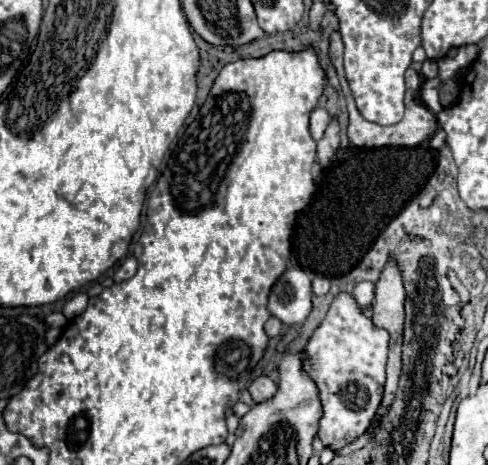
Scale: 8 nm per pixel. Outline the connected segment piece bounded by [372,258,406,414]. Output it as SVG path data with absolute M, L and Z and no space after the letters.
M392 258L386 262L386 268L382 268L382 274L376 282L374 294L376 294L374 304L372 304L374 326L390 332L390 354L388 354L388 368L386 368L384 398L382 398L382 404L378 408L378 414L386 414L392 400L394 400L394 392L398 388L398 376L400 376L400 368L402 368L402 330L404 330L404 300L406 300L406 290L404 290L404 284L402 284L400 268L398 268L398 264L394 264Z

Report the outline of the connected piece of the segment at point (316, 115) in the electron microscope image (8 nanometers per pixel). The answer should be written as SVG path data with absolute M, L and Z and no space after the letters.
M316 108L310 114L310 134L312 134L314 140L320 140L322 138L328 122L330 122L330 114L326 110L322 110L322 108Z

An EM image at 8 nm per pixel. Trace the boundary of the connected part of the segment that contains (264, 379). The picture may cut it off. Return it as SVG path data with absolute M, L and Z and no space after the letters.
M258 376L250 384L248 390L250 390L254 402L264 402L264 400L268 400L268 398L272 398L276 394L276 384L268 376Z

